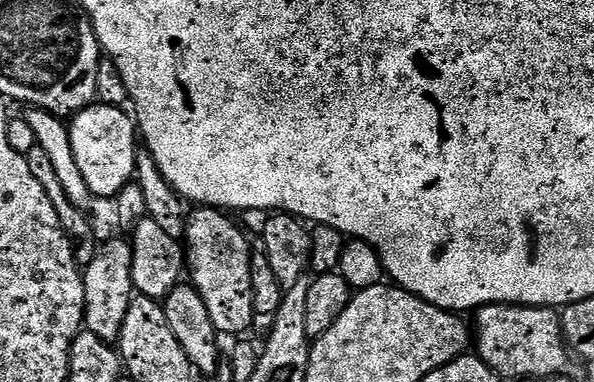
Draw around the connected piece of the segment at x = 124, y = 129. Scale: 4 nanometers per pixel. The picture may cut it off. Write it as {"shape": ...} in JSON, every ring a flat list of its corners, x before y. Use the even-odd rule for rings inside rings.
{"shape":[[94,102,88,108,82,108,69,124,75,162,79,162,79,171,89,183,89,191,94,197,116,198,131,183,137,171,139,128,134,117,129,117,125,110,121,106]]}

